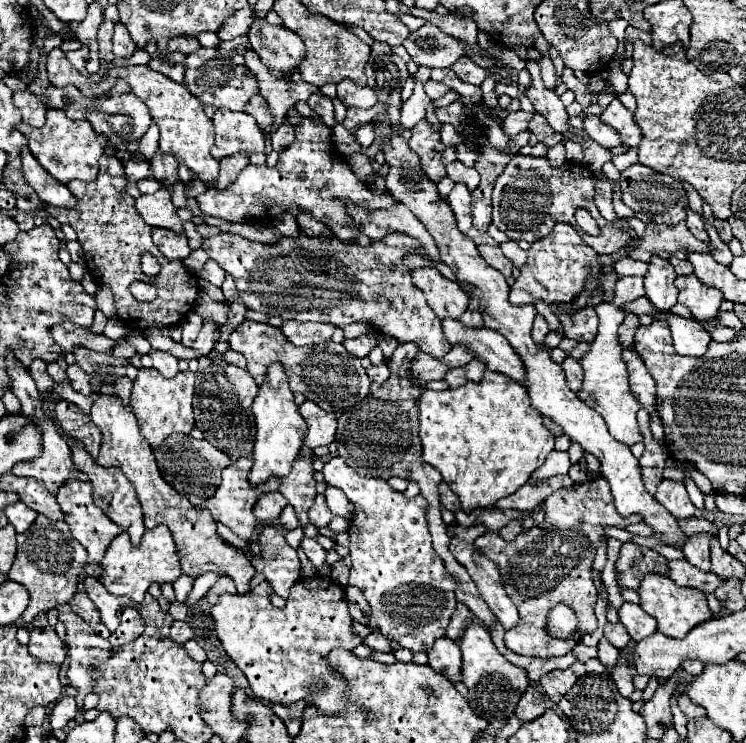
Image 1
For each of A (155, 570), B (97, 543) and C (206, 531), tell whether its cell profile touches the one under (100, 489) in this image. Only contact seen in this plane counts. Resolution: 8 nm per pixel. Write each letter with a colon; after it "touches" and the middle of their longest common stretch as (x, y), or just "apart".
A: touches (130, 539)
B: touches (99, 507)
C: touches (131, 485)

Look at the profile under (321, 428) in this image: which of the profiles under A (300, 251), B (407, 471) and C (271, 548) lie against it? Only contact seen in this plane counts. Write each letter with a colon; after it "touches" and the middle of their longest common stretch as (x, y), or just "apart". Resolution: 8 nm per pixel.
A: apart
B: touches (336, 428)
C: apart

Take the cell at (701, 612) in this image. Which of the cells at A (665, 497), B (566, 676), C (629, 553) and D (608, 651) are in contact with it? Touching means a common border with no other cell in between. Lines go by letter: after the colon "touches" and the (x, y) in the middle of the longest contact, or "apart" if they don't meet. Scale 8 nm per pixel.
A: apart
B: apart
C: touches (648, 573)
D: apart

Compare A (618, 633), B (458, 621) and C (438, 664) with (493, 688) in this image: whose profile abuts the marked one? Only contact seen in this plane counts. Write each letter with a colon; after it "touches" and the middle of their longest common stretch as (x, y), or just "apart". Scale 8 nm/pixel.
A: apart
B: touches (462, 633)
C: touches (461, 662)

